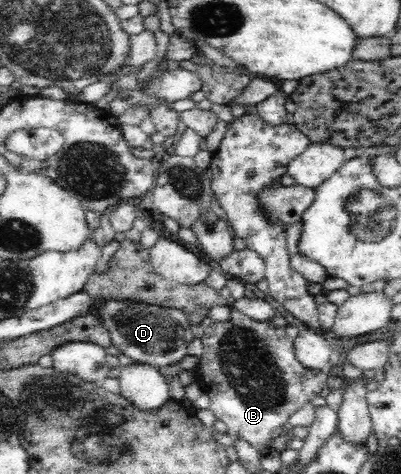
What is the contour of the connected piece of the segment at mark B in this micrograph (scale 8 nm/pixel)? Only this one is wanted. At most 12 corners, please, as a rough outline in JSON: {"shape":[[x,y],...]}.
{"shape":[[233,309],[195,372],[228,435],[259,451],[328,374],[285,329]]}

